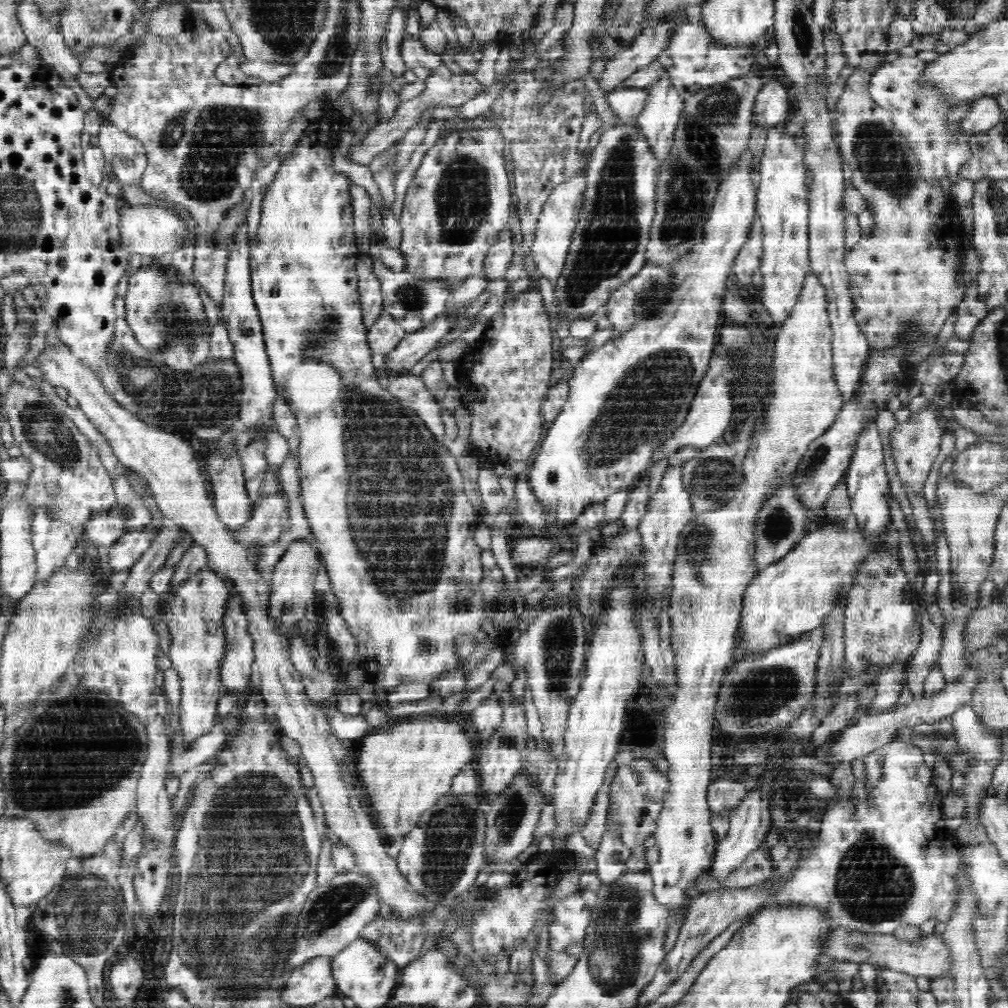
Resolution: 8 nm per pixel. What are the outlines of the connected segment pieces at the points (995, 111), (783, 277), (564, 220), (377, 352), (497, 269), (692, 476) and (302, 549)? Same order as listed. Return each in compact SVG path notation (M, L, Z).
M980 98L970 105L966 116L958 122L966 137L988 132L1000 120L1000 109L995 98Z
M783 125L767 132L764 156L759 166L757 212L763 224L763 252L759 270L762 270L762 301L778 331L790 318L797 303L802 280L810 266L809 260L809 203L804 189L802 153L794 136L783 131Z
M582 173L570 176L570 178L564 178L562 182L556 184L550 190L546 202L542 204L538 220L536 220L536 231L528 254L532 254L531 258L534 260L538 272L542 272L542 275L552 283L560 276L564 260L570 250L579 210L581 209L580 200L582 200L584 188L586 188L586 179L584 179Z
M382 306L374 324L370 328L366 327L366 343L370 348L372 360L374 358L378 360L378 356L388 354L406 334L407 332L402 328L399 320L396 320L396 317Z
M508 229L502 230L498 234L497 240L490 246L490 250L482 262L484 268L482 268L480 276L484 277L486 282L504 280L508 266L510 266L514 256L515 245L512 233Z
M696 456L688 460L681 468L682 484L688 492L694 514L707 512L714 508L726 506L734 497L737 484L743 480L743 466L736 462L736 458L699 458Z
M308 541L294 542L274 566L268 584L268 617L274 623L276 634L289 637L294 633L294 627L308 613L308 598L317 596L315 588L317 567L320 564L317 549L310 548Z

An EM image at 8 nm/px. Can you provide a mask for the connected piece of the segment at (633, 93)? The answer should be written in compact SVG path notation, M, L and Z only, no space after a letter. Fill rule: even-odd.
M624 87L612 92L607 101L613 106L618 121L627 122L638 113L650 100L650 88Z

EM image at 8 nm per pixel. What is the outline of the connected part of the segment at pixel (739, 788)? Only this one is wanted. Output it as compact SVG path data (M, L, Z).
M712 778L706 786L707 803L711 811L728 815L746 792L746 787L733 778Z

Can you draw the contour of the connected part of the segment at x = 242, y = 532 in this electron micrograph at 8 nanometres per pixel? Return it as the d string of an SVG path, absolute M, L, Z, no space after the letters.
M269 495L258 502L254 516L245 525L232 531L234 541L248 548L274 542L289 524L286 510L285 502L279 496Z

